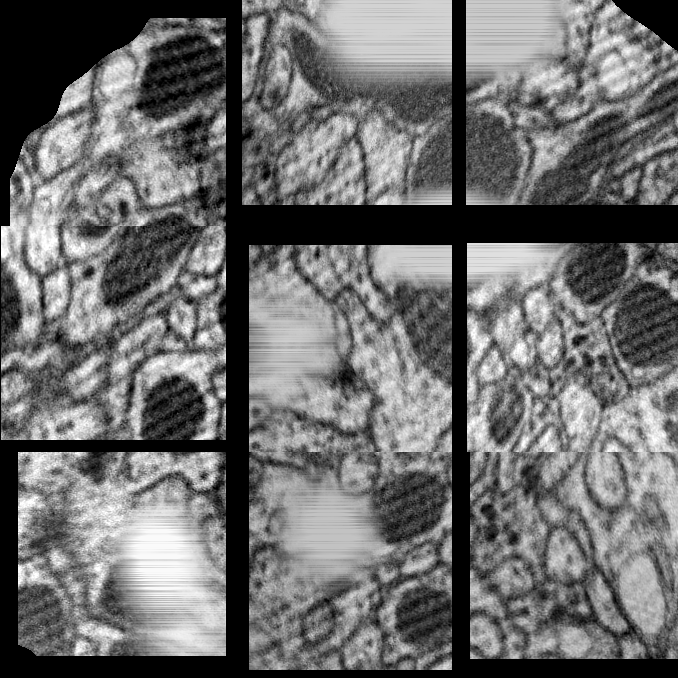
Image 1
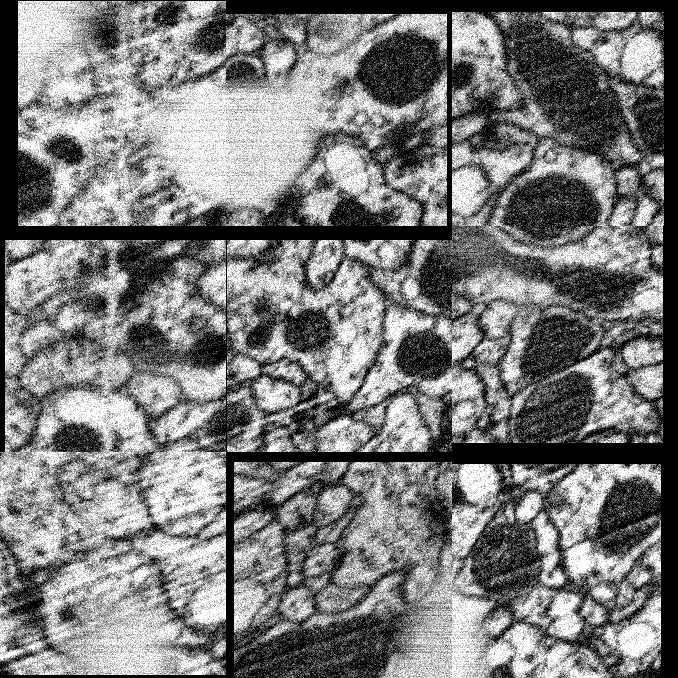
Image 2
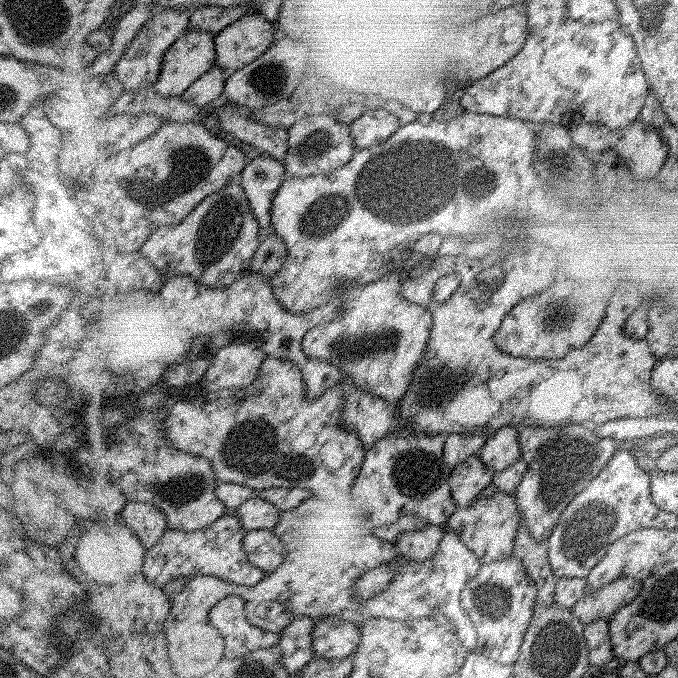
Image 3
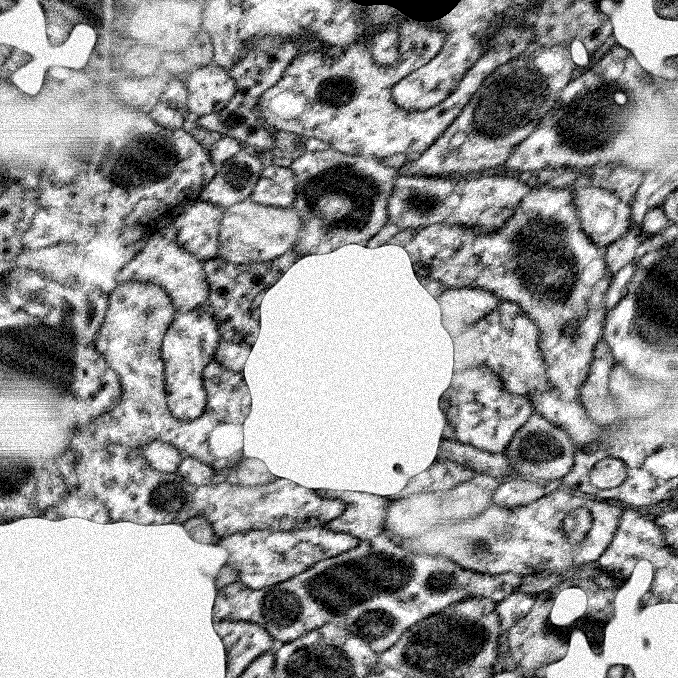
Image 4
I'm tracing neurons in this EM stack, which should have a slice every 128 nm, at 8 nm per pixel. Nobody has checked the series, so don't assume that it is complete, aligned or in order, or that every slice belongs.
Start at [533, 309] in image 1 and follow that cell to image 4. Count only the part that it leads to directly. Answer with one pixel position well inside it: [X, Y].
[463, 503]

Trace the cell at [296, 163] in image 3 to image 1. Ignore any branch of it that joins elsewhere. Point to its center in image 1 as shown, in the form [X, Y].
[209, 253]

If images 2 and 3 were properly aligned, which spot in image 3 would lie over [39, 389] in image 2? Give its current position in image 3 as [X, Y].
[49, 534]

